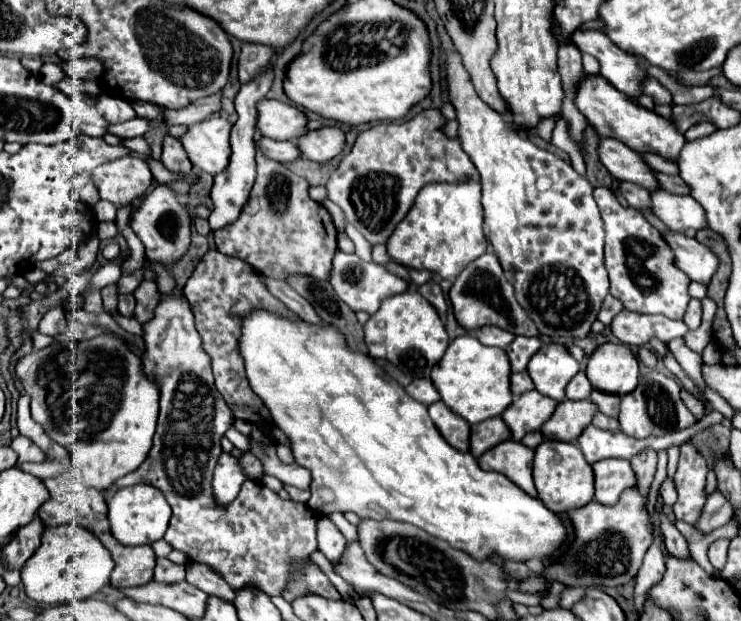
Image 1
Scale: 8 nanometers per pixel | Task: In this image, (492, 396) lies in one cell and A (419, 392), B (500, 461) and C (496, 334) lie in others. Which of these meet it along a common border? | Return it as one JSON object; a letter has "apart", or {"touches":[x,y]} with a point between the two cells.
{"A":{"touches":[436,387]},"B":"apart","C":{"touches":[484,344]}}

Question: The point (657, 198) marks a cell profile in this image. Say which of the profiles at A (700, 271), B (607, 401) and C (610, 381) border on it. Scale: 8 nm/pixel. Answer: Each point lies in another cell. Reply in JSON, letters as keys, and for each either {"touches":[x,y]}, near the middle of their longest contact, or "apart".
{"A":{"touches":[676,230]},"B":"apart","C":"apart"}

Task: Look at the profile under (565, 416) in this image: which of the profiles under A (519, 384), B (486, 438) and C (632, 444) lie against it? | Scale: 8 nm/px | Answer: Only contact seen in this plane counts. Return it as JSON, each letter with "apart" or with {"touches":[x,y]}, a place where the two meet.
{"A":"apart","B":"apart","C":{"touches":[581,432]}}

